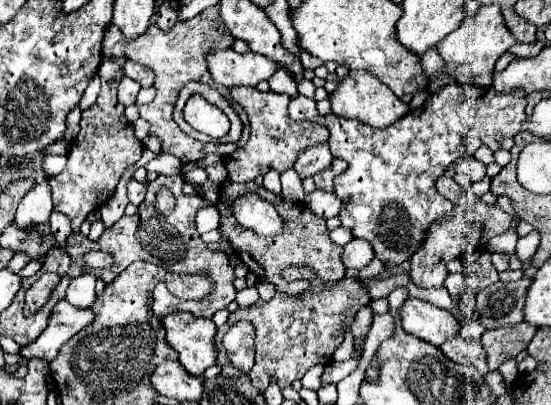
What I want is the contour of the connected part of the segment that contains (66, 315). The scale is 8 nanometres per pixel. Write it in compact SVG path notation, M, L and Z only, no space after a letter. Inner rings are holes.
M68 301L58 303L58 311L52 311L48 327L42 331L42 335L20 349L20 355L24 359L40 357L52 361L60 347L74 337L78 331L82 331L86 325L94 321L94 311L92 309L76 309Z

